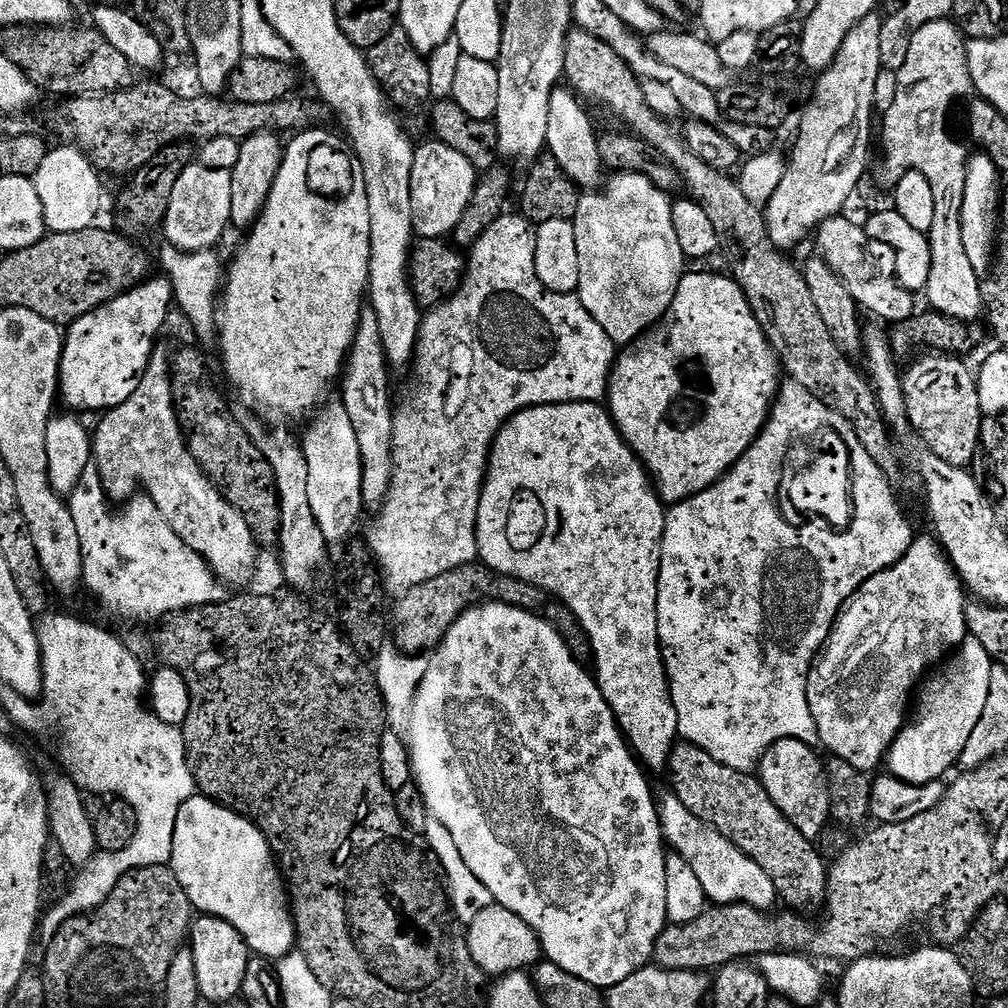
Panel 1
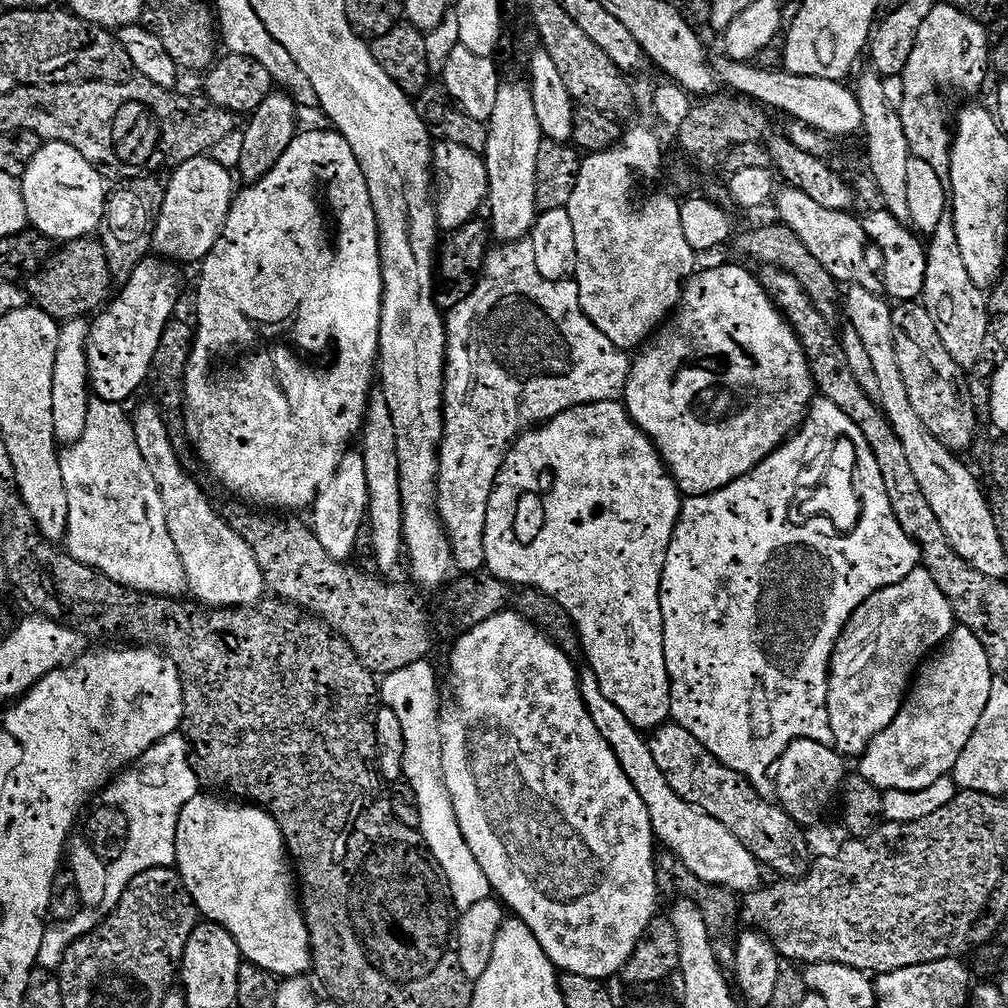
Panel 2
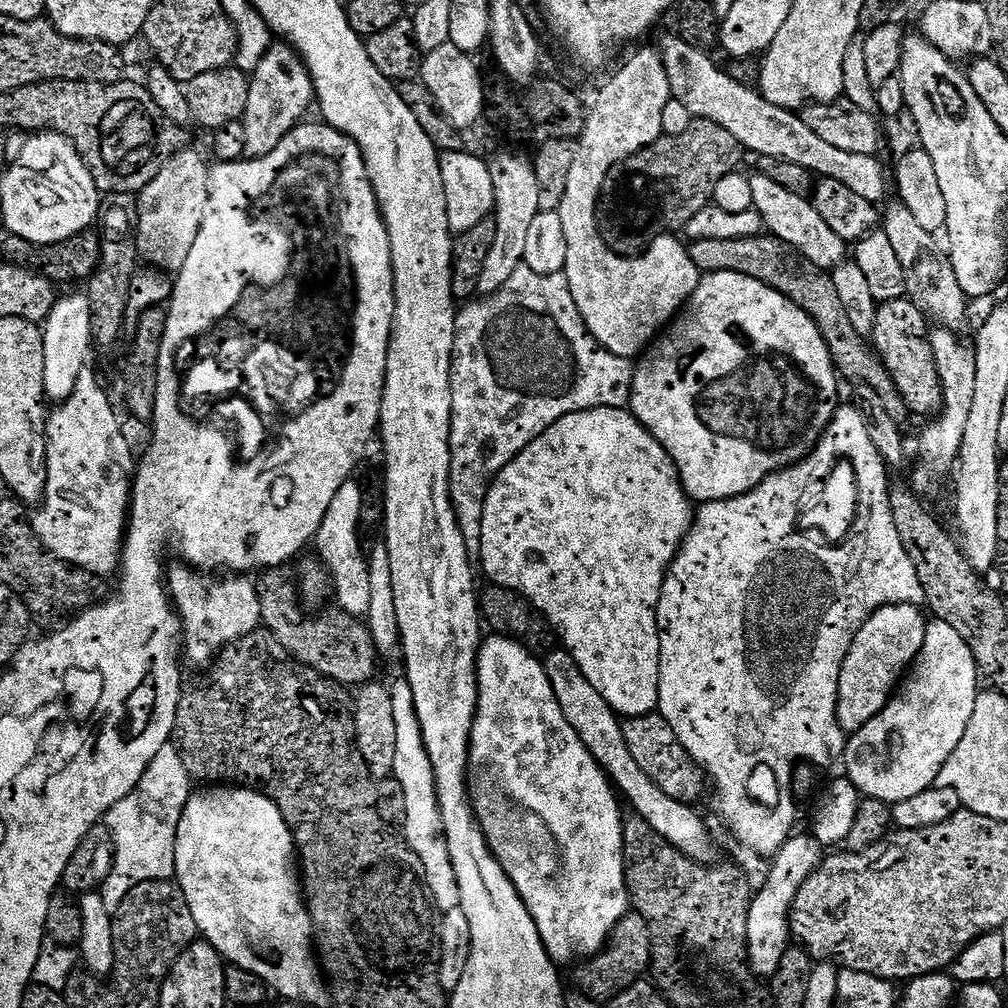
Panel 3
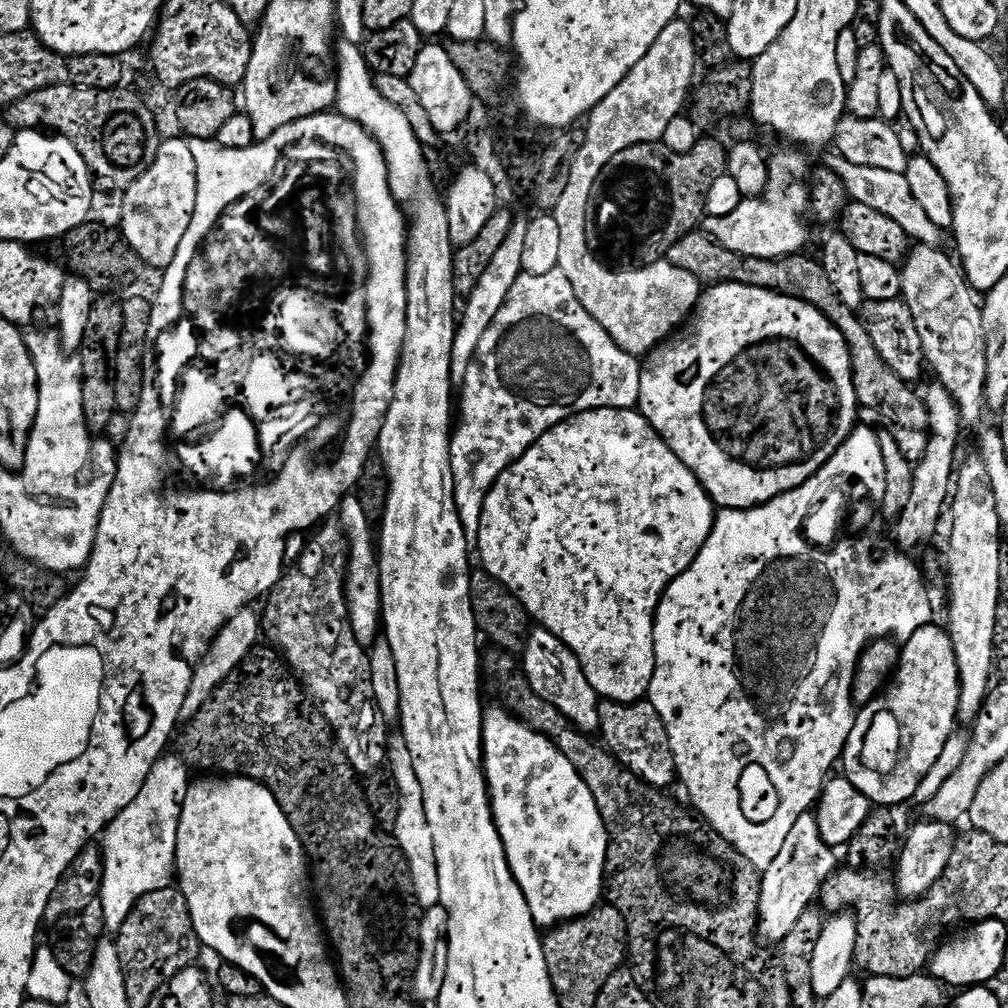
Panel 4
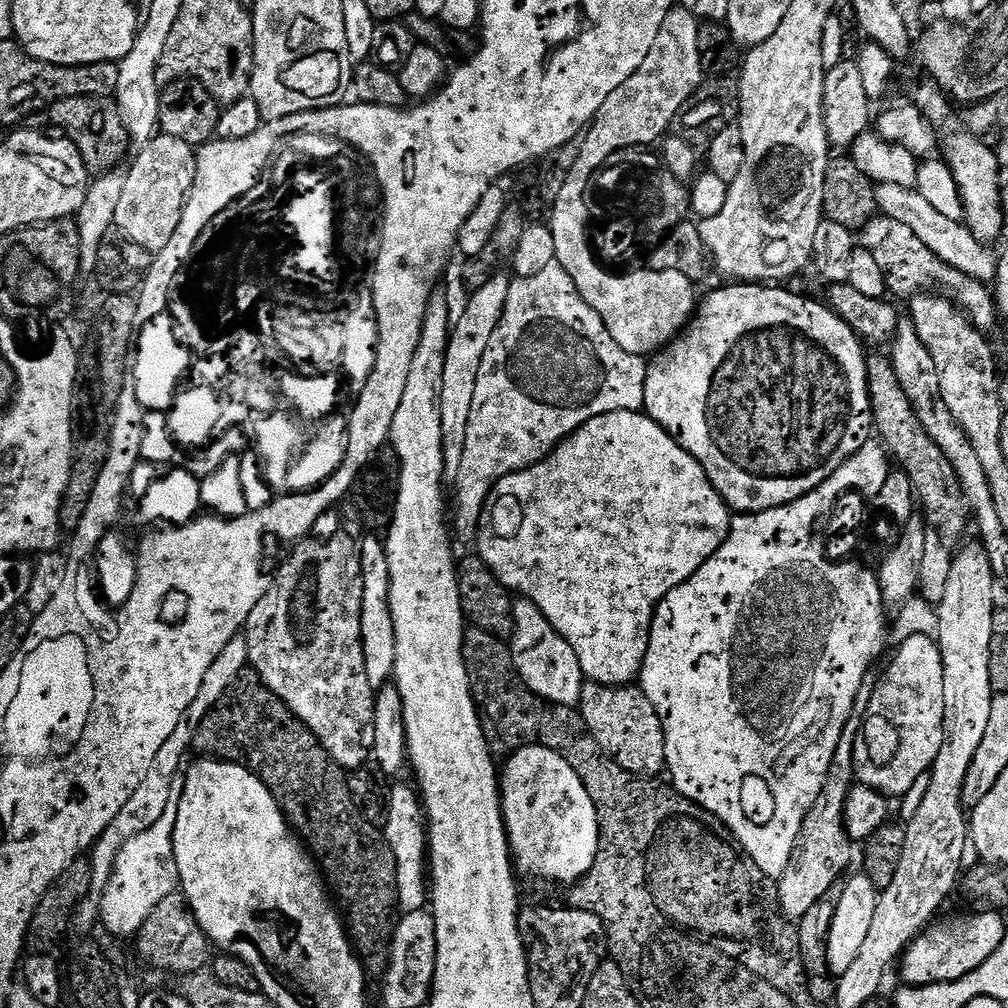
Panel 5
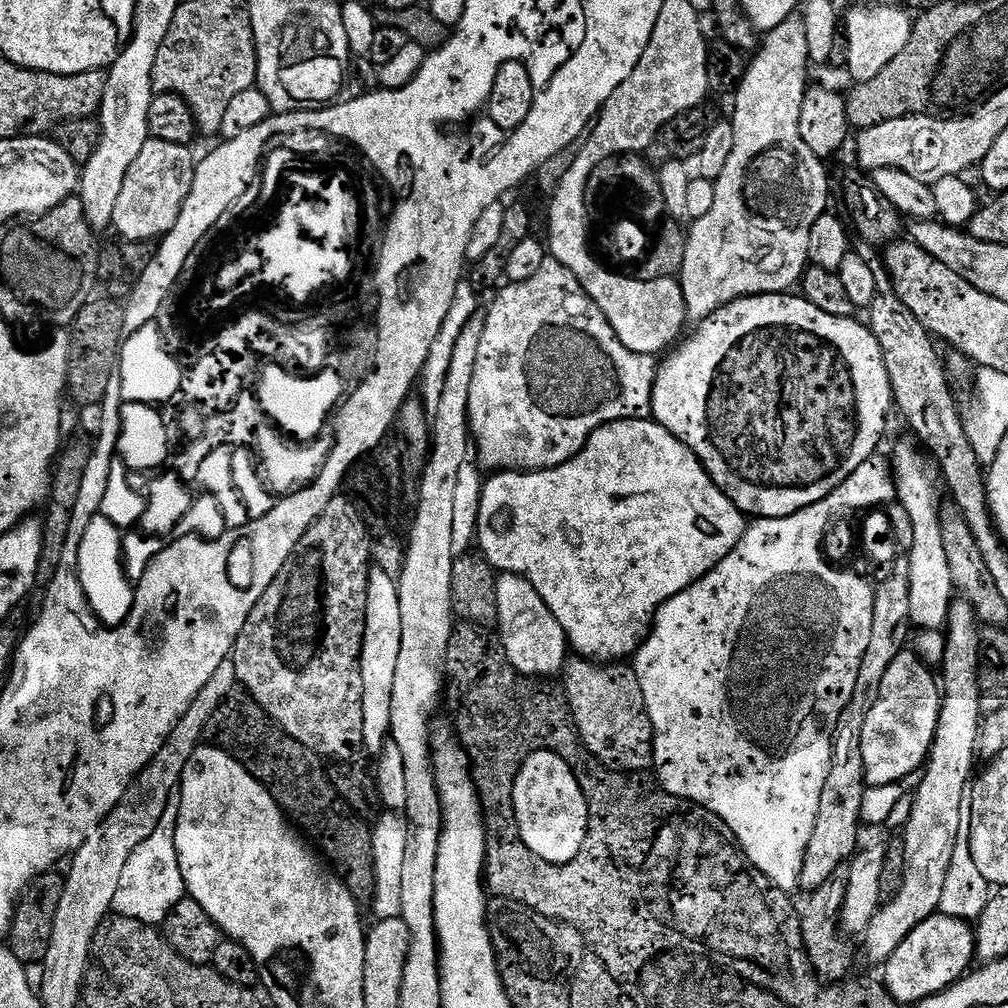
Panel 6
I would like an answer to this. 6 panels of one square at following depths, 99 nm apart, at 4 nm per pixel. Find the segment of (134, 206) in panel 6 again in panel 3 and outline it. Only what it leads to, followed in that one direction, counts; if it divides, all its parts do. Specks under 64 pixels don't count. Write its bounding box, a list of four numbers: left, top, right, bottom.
[134,150,209,274]

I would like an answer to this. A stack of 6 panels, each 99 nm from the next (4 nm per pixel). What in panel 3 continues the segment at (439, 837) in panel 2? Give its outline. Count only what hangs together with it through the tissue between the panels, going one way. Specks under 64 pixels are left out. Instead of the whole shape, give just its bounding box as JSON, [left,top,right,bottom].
[388,678,444,862]

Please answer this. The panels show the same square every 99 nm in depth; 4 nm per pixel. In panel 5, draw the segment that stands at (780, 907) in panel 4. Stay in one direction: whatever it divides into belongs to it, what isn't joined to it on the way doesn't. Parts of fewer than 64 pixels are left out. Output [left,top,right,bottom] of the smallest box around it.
[777,674,878,916]

